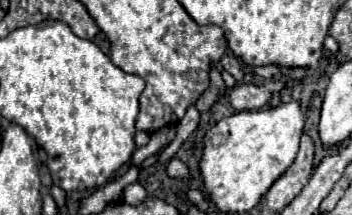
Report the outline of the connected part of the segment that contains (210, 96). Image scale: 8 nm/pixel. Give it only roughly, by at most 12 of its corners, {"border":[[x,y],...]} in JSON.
{"border":[[211,67],[209,87],[199,97],[197,109],[201,113],[227,91],[219,69]]}

